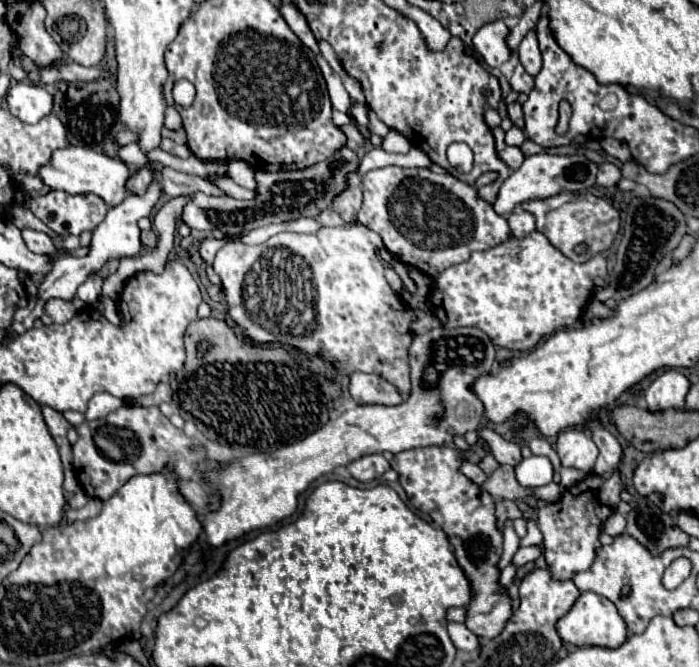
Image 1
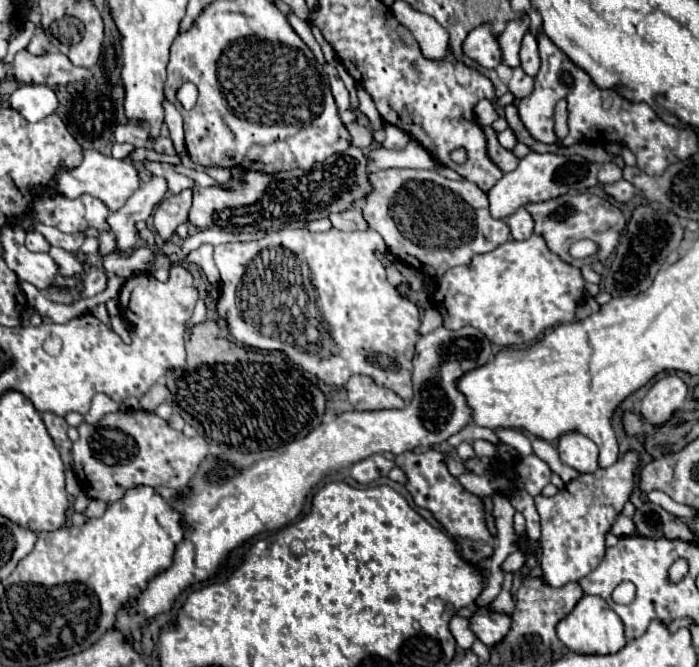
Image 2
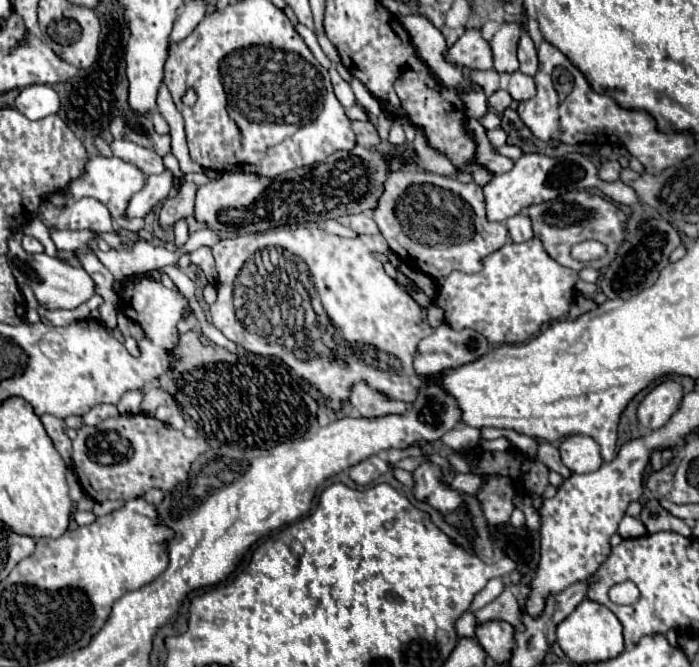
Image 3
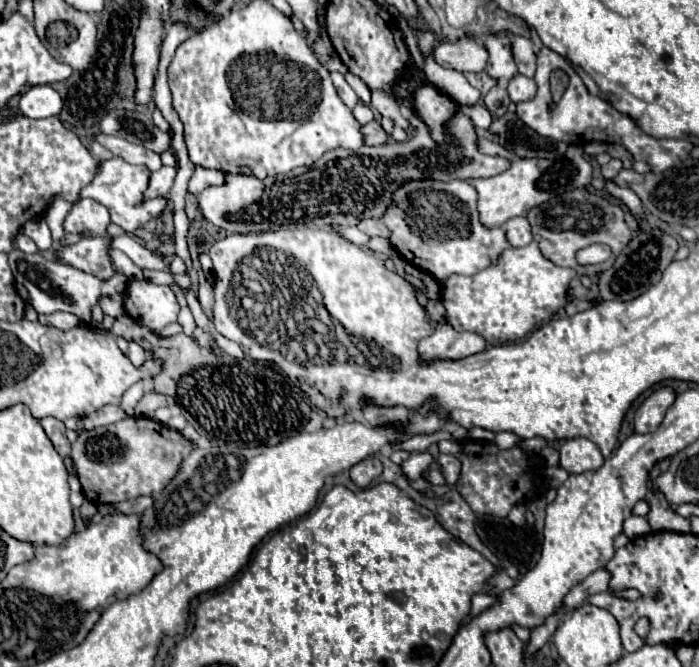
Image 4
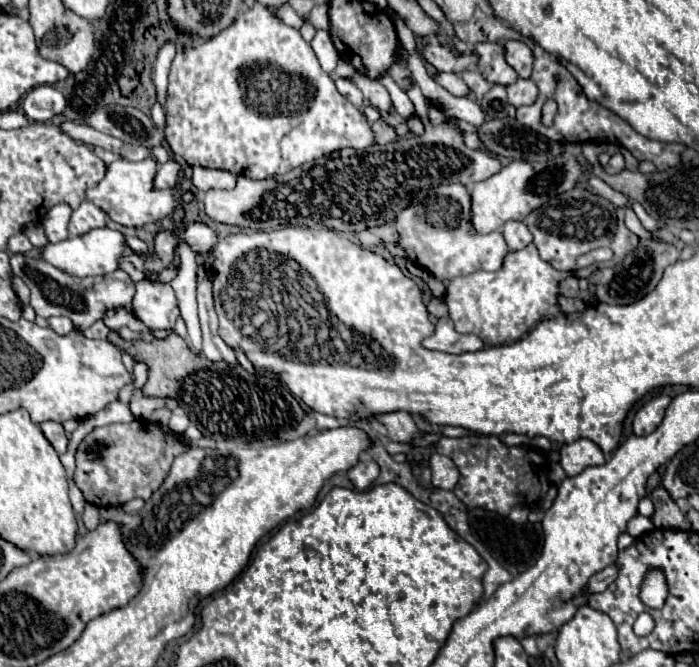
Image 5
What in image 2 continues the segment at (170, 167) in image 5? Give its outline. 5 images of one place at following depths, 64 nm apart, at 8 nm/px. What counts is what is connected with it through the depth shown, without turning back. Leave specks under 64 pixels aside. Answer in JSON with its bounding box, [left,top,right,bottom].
[100,176,168,254]

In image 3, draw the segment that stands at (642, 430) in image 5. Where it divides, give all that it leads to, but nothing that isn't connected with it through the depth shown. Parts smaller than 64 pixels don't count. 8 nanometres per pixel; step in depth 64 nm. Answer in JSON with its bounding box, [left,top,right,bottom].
[638,380,682,430]

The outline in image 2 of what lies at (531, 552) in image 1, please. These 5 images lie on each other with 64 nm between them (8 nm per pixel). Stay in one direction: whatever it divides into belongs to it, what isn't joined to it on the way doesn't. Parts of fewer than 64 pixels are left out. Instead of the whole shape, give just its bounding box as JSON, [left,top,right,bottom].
[502,552,526,572]

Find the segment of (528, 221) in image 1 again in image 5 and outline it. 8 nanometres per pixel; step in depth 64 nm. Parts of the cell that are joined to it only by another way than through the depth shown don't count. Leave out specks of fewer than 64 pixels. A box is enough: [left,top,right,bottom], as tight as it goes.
[502,222,532,250]

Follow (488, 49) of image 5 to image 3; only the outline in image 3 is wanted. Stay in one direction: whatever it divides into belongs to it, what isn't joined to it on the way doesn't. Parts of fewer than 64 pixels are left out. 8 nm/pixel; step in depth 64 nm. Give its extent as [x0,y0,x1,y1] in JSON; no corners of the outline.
[490,24,522,72]

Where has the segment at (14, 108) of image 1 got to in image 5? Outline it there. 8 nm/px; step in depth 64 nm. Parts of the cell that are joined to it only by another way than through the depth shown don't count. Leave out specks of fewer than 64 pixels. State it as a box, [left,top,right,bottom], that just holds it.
[22,84,66,122]

